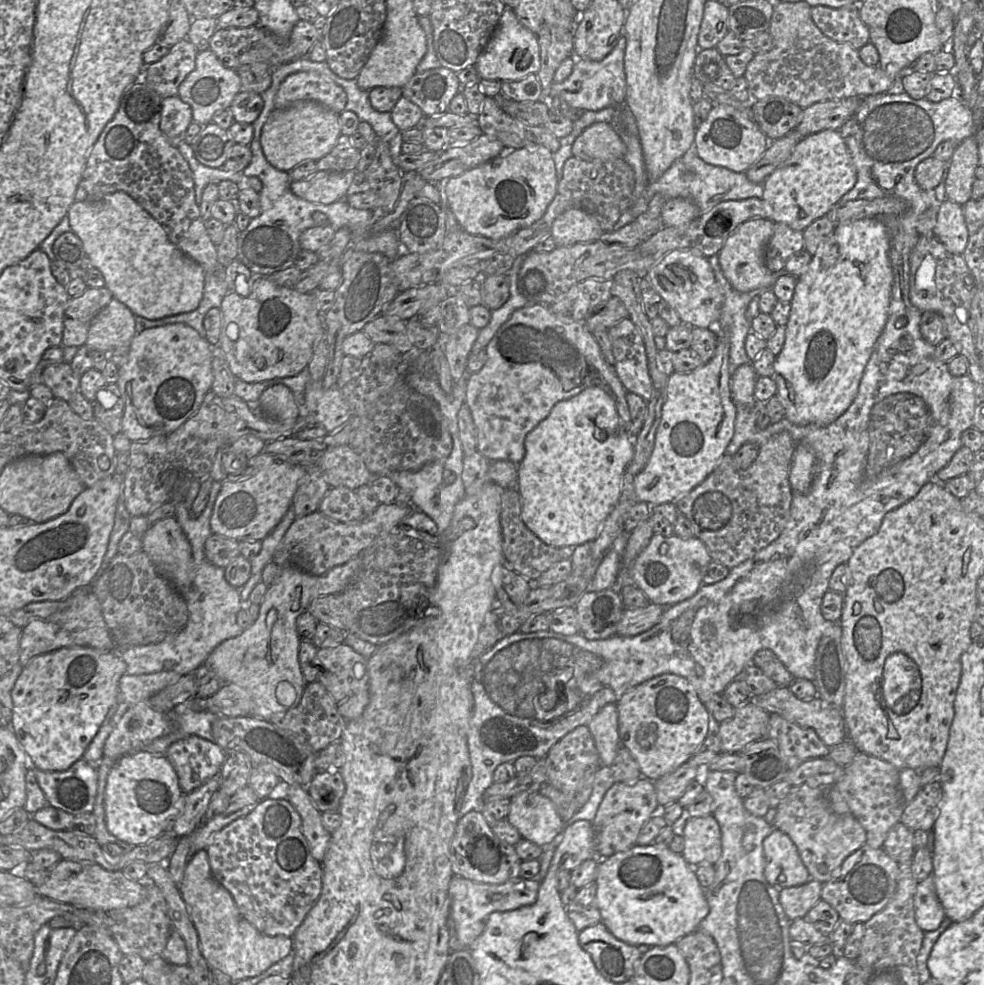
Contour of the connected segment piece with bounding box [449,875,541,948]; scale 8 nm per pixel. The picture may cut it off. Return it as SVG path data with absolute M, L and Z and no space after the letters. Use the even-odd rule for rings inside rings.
M454 875L449 885L450 924L461 948L468 948L484 931L487 917L492 912L511 911L533 904L537 899L540 882L518 876L502 884L486 884Z

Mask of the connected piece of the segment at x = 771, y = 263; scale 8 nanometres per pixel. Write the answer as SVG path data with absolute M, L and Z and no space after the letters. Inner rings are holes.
M775 223L774 232L765 250L767 268L779 273L784 270L788 259L804 249L804 236L784 223Z

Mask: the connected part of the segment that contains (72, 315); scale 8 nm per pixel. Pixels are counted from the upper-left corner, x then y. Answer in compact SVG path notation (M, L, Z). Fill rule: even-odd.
M88 287L82 295L71 297L64 313L61 346L84 345L92 319L112 298L112 293L106 287Z

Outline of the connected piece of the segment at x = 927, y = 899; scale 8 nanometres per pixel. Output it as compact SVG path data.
M932 875L917 884L914 907L916 923L923 932L936 930L946 917L937 897Z

